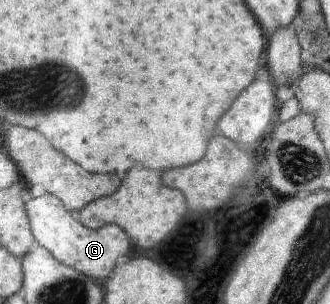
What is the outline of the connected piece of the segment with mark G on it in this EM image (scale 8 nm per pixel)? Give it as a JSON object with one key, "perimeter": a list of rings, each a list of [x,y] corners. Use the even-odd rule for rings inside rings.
{"perimeter":[[[45,193],[38,198],[27,196],[25,207],[36,242],[51,251],[62,263],[81,271],[81,274],[89,275],[89,278],[96,278],[98,281],[107,278],[115,268],[117,258],[129,252],[130,236],[127,236],[119,225],[112,224],[100,229],[90,229],[54,194]]]}

